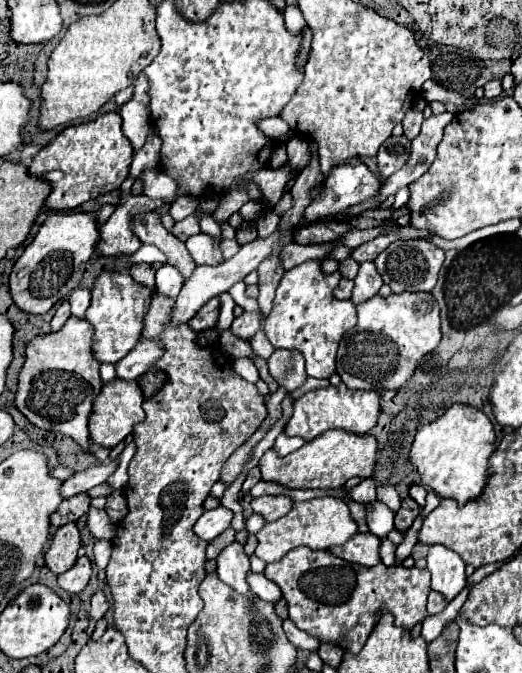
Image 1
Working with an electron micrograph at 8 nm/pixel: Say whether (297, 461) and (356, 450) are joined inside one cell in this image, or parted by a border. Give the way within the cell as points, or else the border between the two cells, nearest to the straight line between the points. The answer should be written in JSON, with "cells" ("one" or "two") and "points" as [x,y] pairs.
{"cells":"one","points":[[346,455]]}

